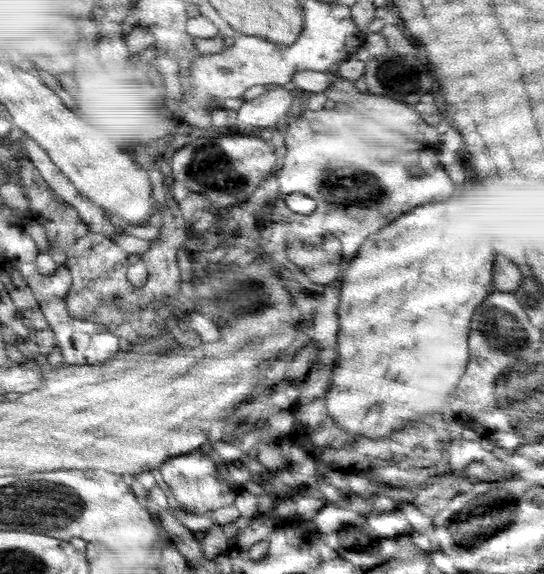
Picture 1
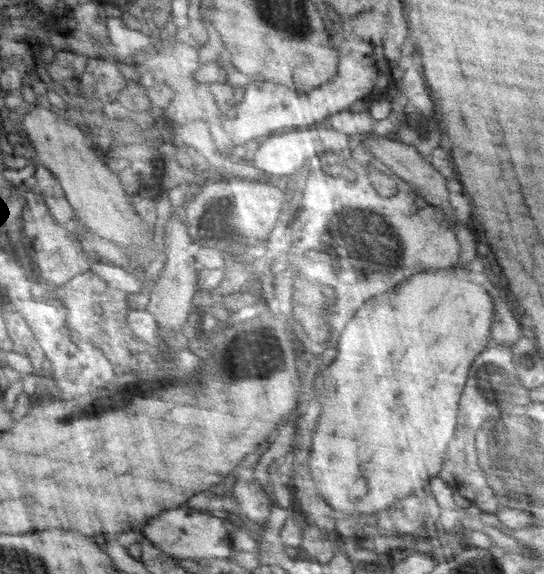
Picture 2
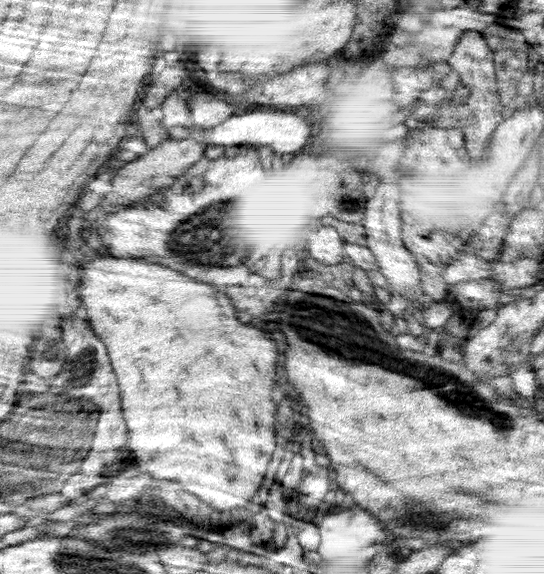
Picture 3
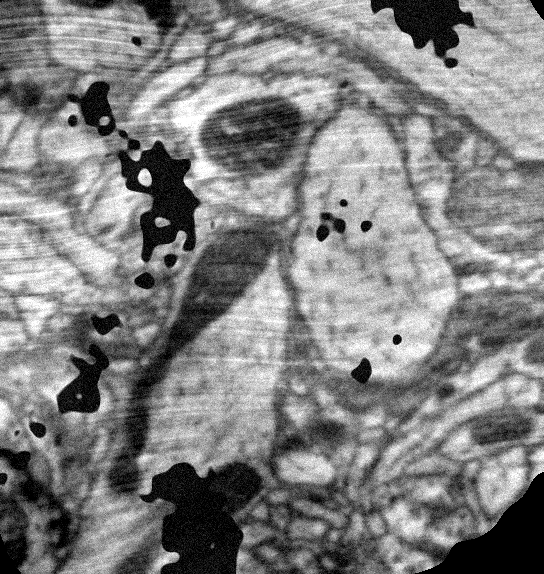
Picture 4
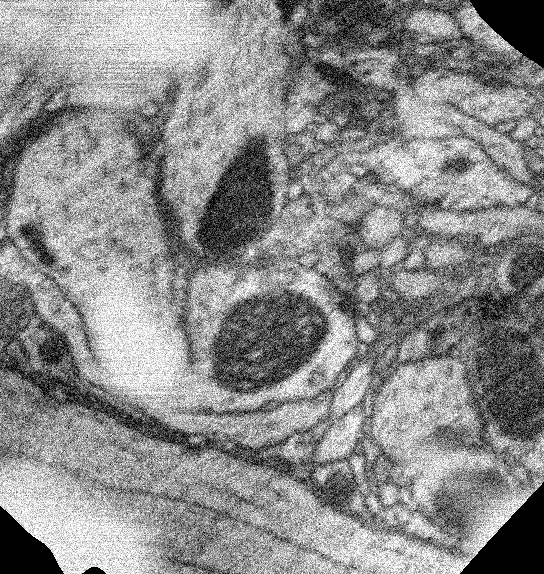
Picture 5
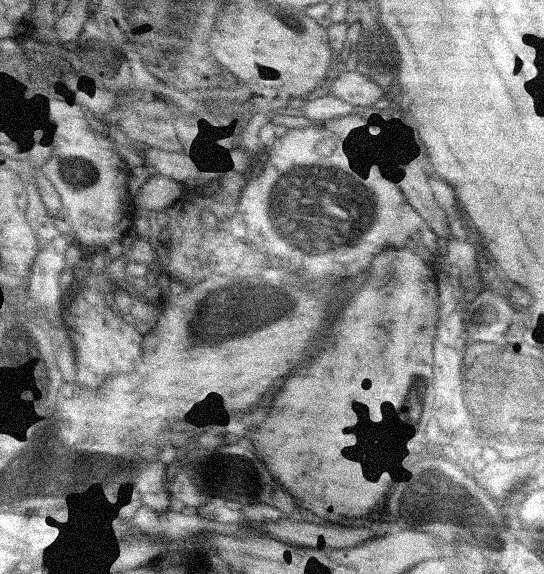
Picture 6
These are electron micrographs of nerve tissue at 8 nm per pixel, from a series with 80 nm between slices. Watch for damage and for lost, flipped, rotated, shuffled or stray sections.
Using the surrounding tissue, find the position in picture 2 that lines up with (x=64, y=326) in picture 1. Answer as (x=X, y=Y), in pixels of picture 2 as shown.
(x=58, y=356)

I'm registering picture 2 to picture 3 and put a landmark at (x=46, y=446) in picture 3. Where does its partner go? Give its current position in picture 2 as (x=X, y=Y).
(x=519, y=457)

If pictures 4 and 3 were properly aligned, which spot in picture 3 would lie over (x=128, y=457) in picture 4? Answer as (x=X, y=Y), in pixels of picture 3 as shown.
(x=490, y=425)

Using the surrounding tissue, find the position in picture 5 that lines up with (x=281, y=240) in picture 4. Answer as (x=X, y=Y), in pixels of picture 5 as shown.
(x=192, y=240)

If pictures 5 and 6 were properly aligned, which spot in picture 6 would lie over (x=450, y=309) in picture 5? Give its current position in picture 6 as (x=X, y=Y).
(x=181, y=84)

